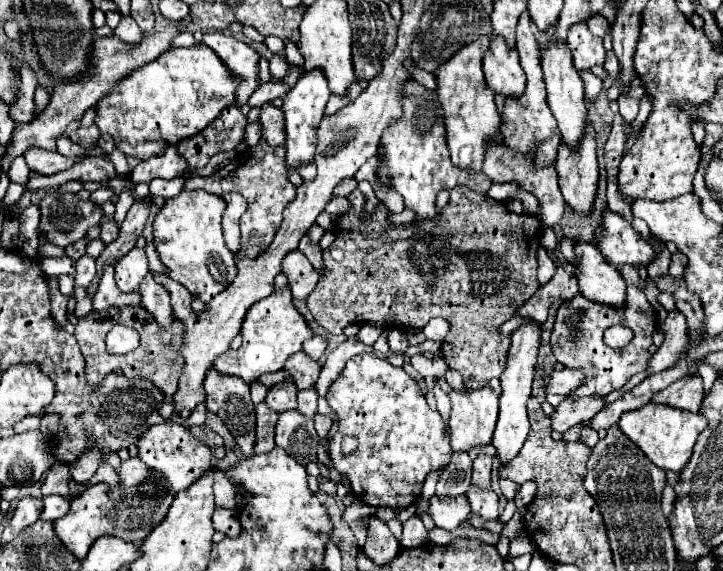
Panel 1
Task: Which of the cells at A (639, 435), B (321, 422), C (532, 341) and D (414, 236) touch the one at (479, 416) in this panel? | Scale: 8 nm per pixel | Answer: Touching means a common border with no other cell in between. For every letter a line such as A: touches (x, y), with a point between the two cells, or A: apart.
A: apart
B: apart
C: touches (496, 420)
D: touches (477, 388)

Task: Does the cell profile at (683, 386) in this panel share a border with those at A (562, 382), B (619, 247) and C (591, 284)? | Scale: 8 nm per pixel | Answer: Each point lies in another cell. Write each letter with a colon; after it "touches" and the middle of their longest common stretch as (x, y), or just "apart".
A: apart
B: apart
C: apart

